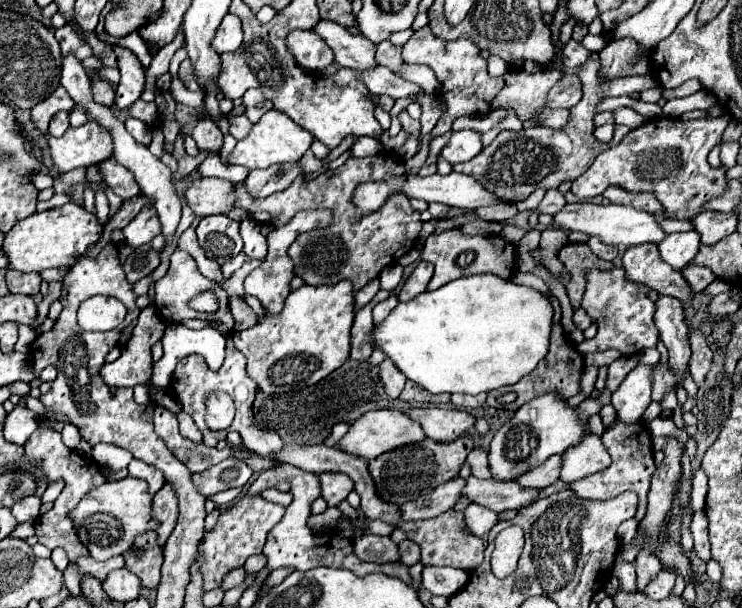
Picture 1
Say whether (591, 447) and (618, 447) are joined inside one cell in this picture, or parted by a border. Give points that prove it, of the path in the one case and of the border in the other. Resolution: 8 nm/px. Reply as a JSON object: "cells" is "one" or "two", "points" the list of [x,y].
{"cells":"two","points":[[571,484],[610,466],[612,457],[609,455],[608,449],[604,446],[601,438]]}

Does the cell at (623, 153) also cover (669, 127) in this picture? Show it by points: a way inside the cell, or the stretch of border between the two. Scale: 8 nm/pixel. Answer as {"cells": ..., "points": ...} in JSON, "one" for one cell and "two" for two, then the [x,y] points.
{"cells":"one","points":[[631,146]]}

